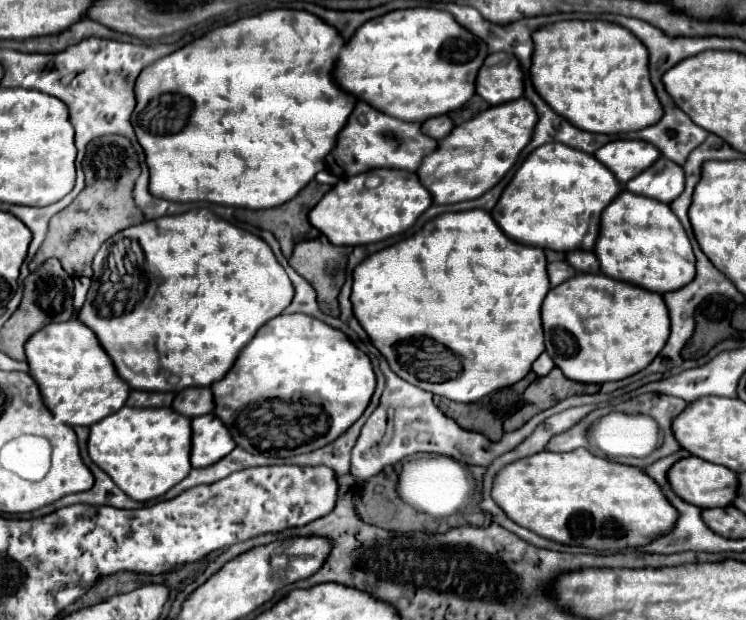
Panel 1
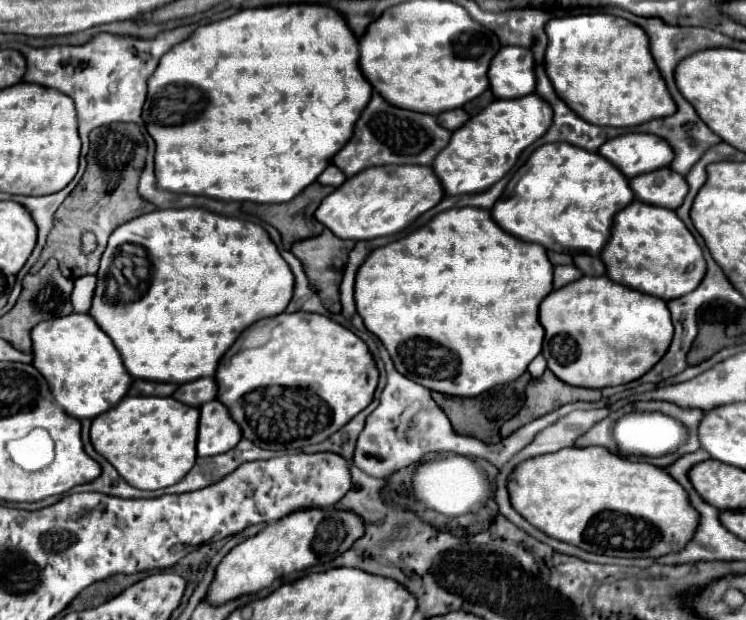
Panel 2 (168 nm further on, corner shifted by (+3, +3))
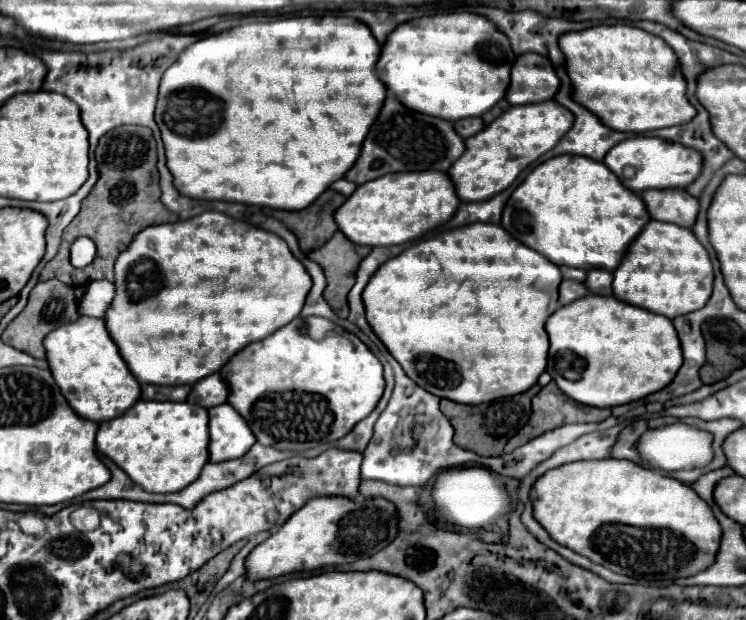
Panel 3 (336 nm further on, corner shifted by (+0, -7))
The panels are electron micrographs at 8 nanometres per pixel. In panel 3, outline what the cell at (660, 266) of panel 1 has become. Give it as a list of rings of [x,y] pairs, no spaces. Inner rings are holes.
[[[650,220],[626,250],[620,266],[614,270],[612,290],[618,300],[648,308],[670,320],[700,310],[712,294],[712,262],[706,248],[696,240],[692,230],[678,224]]]

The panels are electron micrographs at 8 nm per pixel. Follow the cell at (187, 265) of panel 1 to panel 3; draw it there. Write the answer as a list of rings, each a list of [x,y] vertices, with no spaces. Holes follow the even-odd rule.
[[[206,212],[206,214],[194,216],[194,218],[182,220],[182,222],[154,224],[154,226],[148,226],[142,232],[138,232],[132,238],[132,242],[128,244],[128,248],[122,250],[120,256],[116,258],[114,286],[116,286],[116,296],[110,304],[110,308],[106,310],[104,322],[106,322],[106,330],[108,330],[110,338],[118,346],[118,350],[120,350],[124,362],[128,364],[132,376],[140,384],[184,386],[184,384],[196,384],[198,380],[218,372],[226,364],[226,360],[230,360],[238,350],[242,350],[250,342],[256,342],[256,340],[262,340],[262,338],[270,336],[272,332],[276,332],[278,328],[282,328],[284,324],[294,320],[304,306],[304,300],[306,300],[306,296],[312,288],[312,280],[310,280],[308,272],[304,270],[304,266],[292,256],[286,242],[282,238],[278,238],[276,234],[270,234],[270,232],[266,232],[262,228],[256,228],[256,226],[250,226],[246,222],[236,222],[222,212]]]

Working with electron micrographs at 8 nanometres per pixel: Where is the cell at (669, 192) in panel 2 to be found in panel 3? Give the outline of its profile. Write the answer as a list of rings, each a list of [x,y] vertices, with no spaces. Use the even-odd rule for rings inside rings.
[[[650,188],[642,192],[642,200],[648,214],[660,222],[672,222],[690,228],[698,214],[698,200],[690,196],[684,188]]]

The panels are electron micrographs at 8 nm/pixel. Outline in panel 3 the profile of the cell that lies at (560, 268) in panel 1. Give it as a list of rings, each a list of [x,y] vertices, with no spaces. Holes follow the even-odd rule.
[[[562,280],[560,284],[560,306],[564,304],[570,304],[572,300],[578,300],[582,296],[588,294],[588,288],[582,284],[582,282],[576,282],[576,280]]]

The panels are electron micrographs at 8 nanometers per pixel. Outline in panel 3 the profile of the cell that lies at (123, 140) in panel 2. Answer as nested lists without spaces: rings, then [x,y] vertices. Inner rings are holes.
[[[120,126],[112,132],[104,134],[96,148],[96,162],[100,178],[94,184],[92,192],[82,200],[82,208],[72,224],[64,230],[62,244],[56,256],[44,266],[40,280],[58,278],[60,282],[80,288],[92,280],[114,280],[112,266],[132,236],[150,224],[174,222],[176,216],[168,212],[160,204],[160,188],[158,188],[158,172],[156,172],[156,142],[152,138],[150,128],[144,126]],[[88,236],[96,244],[96,258],[86,268],[72,268],[70,262],[70,246],[76,238]]]

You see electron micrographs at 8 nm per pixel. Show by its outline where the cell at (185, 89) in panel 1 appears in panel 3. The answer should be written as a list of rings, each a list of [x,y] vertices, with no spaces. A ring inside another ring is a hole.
[[[308,16],[308,18],[286,18],[270,24],[252,24],[242,30],[226,30],[206,36],[188,46],[180,58],[164,72],[156,104],[156,124],[162,134],[166,150],[166,166],[174,178],[174,188],[188,198],[204,200],[226,200],[252,206],[268,206],[276,210],[304,210],[310,206],[332,182],[340,180],[348,168],[356,162],[362,142],[376,120],[380,106],[386,98],[386,88],[380,84],[374,64],[380,54],[380,44],[374,40],[370,28],[348,16]],[[290,22],[302,22],[294,26]]]

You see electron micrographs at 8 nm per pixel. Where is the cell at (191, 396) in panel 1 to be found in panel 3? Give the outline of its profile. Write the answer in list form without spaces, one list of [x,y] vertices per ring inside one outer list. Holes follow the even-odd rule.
[[[212,374],[192,386],[186,402],[202,406],[202,408],[212,408],[212,406],[224,404],[226,398],[228,398],[228,388],[224,388],[220,374]]]

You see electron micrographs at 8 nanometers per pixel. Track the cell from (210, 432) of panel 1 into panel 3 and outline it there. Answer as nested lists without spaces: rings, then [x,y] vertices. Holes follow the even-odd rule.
[[[226,402],[208,410],[210,414],[210,462],[224,462],[244,456],[256,442],[244,418]]]

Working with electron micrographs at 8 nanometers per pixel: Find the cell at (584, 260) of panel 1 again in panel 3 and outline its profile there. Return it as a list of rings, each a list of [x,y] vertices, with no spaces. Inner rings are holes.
[[[590,270],[586,276],[586,282],[590,292],[594,294],[602,294],[602,296],[610,296],[612,294],[612,272],[604,272],[604,270]]]

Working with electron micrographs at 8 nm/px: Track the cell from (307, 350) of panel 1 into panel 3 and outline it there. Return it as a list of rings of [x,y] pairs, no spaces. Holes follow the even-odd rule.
[[[298,316],[272,336],[248,344],[226,362],[220,376],[230,390],[228,404],[248,422],[256,442],[294,454],[316,448],[322,442],[340,440],[376,408],[384,392],[382,364],[368,346],[342,326],[316,316]]]

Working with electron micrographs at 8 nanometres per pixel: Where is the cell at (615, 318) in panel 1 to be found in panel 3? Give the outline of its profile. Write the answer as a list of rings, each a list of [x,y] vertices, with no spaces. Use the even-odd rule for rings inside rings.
[[[588,294],[572,304],[560,306],[548,320],[546,332],[550,338],[550,354],[546,372],[558,384],[558,388],[576,402],[586,406],[612,408],[620,404],[628,404],[640,400],[656,390],[662,390],[676,376],[676,368],[680,368],[680,340],[672,326],[672,320],[650,310],[620,302],[614,296],[598,296]]]

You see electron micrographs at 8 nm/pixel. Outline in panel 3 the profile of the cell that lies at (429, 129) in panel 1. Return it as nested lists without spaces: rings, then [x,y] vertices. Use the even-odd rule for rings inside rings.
[[[464,118],[464,120],[458,120],[454,122],[454,128],[456,132],[462,136],[462,138],[468,138],[468,136],[474,136],[476,132],[482,130],[482,118]]]

